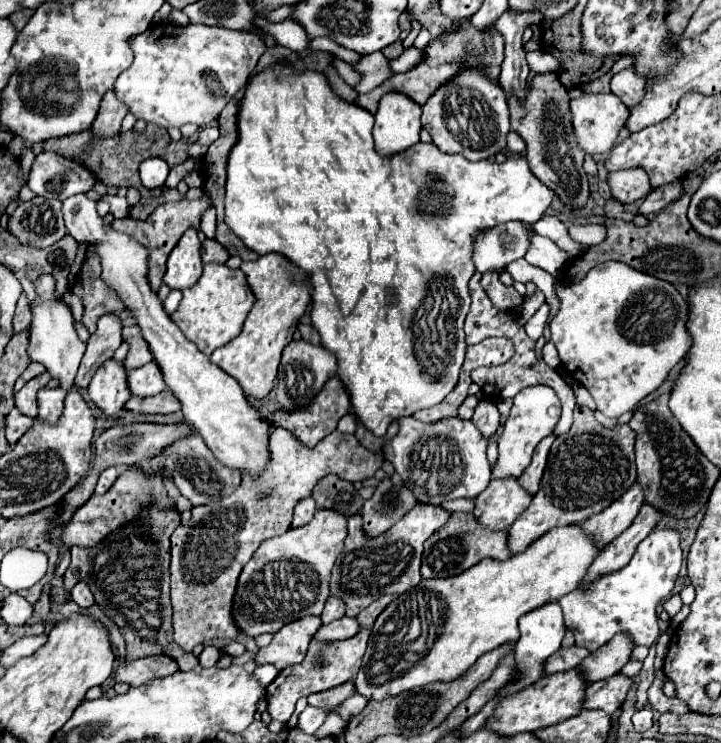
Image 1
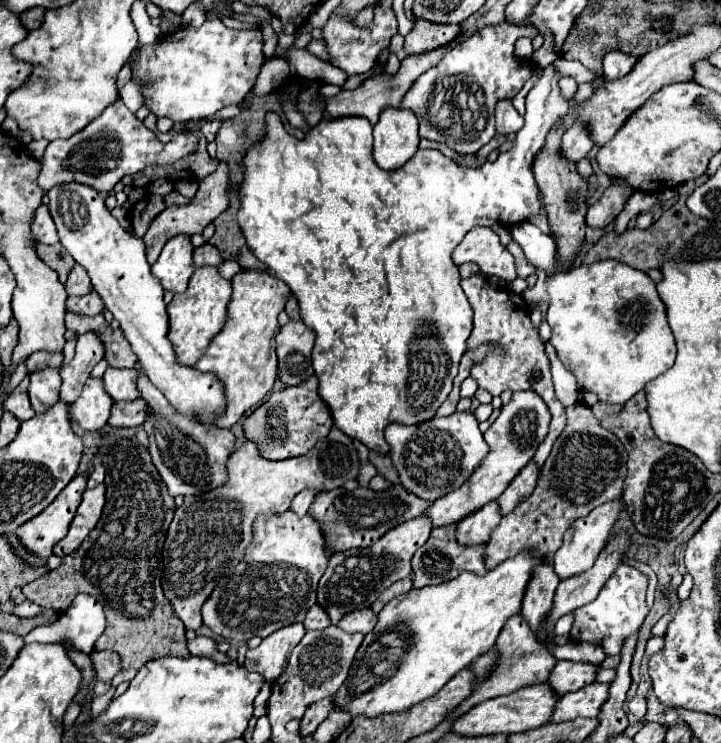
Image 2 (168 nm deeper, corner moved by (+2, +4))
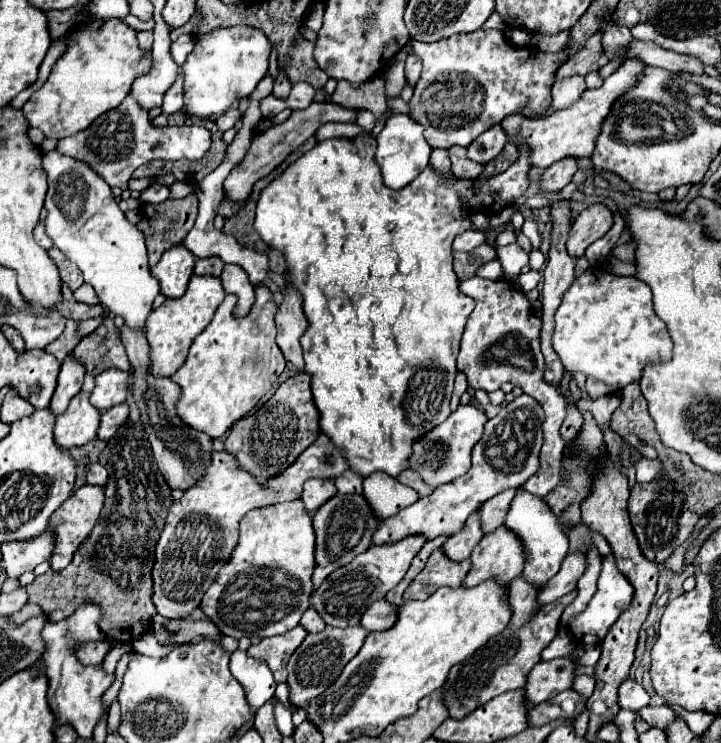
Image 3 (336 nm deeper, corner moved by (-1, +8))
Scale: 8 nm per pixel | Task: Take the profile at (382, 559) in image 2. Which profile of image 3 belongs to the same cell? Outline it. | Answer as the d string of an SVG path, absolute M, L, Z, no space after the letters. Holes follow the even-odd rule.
M407 536L395 544L371 546L367 552L359 554L351 564L335 570L319 586L319 590L313 596L313 608L329 626L337 626L337 628L359 626L363 610L367 610L371 602L385 598L385 594L401 582L401 578L411 566L411 560L417 556L423 544L425 544L423 536L411 536L411 538Z

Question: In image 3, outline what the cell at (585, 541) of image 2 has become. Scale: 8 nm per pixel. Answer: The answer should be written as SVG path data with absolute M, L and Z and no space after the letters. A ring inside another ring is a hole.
M583 552L567 554L559 572L555 574L555 578L551 578L551 582L547 582L547 586L543 586L543 590L539 590L539 594L537 594L539 608L573 592L577 588L577 580L583 574L583 570L585 570L585 554Z

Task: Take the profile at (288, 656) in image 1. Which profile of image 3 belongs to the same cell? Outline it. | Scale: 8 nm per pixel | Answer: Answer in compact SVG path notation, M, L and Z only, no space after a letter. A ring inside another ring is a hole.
M295 626L295 630L289 630L283 636L263 638L259 644L253 644L247 650L247 654L267 662L267 666L271 668L275 680L285 682L287 680L287 672L285 672L287 660L295 652L295 648L303 642L305 636L307 636L307 632L303 630L303 626Z

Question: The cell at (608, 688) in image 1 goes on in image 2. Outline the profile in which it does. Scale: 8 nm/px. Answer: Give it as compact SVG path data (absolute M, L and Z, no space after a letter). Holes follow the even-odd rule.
M592 682L572 694L564 694L554 708L552 720L564 722L564 720L572 720L578 716L588 716L588 718L598 716L600 706L604 706L608 698L608 686L610 684Z

